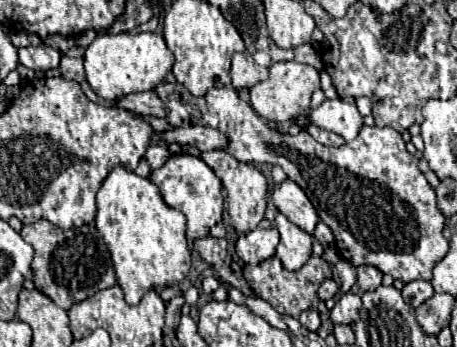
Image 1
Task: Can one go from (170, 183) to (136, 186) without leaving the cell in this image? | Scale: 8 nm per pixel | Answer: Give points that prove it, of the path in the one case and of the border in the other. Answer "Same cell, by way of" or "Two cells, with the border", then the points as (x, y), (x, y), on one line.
Two cells, with the border (149, 177), (149, 180), (159, 188), (165, 204), (169, 208), (179, 210), (179, 212), (185, 215), (186, 239), (191, 242)

